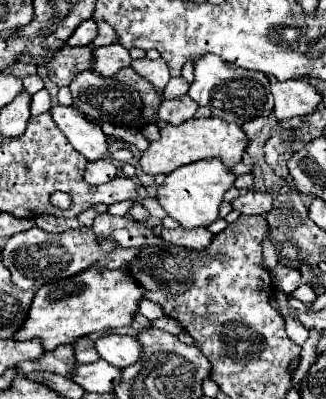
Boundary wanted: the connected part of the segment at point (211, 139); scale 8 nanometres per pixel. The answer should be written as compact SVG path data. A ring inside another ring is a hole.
M208 117L208 119L188 119L180 125L164 125L160 129L160 139L152 141L150 147L142 153L140 157L140 167L144 173L148 175L168 175L174 169L200 161L200 159L210 159L210 157L218 157L226 167L234 167L240 159L242 153L248 145L248 139L242 131L240 125L234 123L224 123L218 117Z

